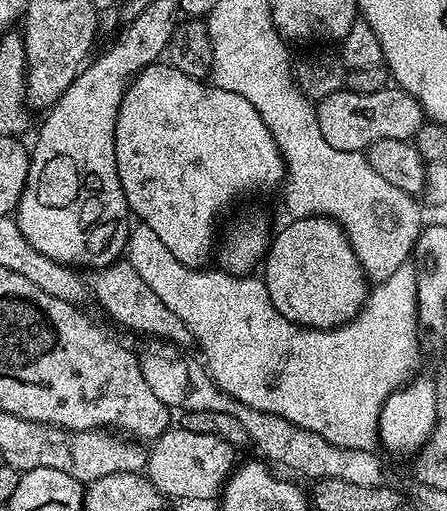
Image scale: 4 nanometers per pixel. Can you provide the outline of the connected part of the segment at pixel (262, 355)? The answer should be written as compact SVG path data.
M136 224L128 231L128 244L126 247L126 261L134 268L134 272L138 272L138 276L142 276L149 288L151 288L158 296L158 300L162 300L162 304L166 304L166 308L170 308L170 312L174 312L174 316L178 316L189 331L191 331L195 343L199 346L204 358L203 365L211 375L213 381L217 383L230 396L237 398L242 404L248 405L250 408L261 410L262 412L272 413L274 416L284 417L293 424L303 429L308 429L318 436L324 437L336 446L346 449L364 449L371 450L377 445L378 431L380 428L380 413L383 410L384 402L392 393L399 390L413 377L412 369L416 366L416 361L420 358L420 342L416 339L418 333L417 311L416 311L416 281L417 267L411 261L402 264L402 268L398 268L398 272L394 272L394 276L390 276L390 280L382 280L375 283L367 291L367 298L364 301L360 311L343 326L335 329L311 329L301 325L296 325L290 320L283 318L271 303L271 298L267 294L267 288L263 281L256 276L239 276L225 272L223 269L208 270L209 268L193 268L184 266L170 252L170 248L166 248L166 244L158 238L154 228L143 224Z

